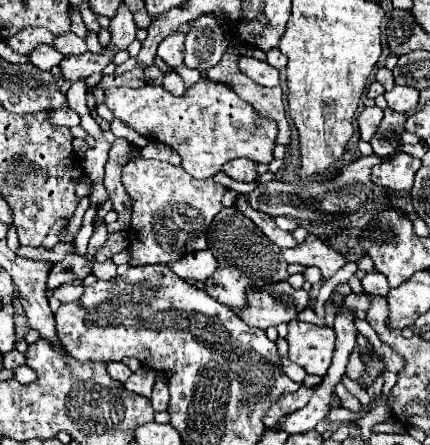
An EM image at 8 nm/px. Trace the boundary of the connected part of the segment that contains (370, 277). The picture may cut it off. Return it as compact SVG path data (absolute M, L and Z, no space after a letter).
M364 255L360 261L358 261L358 267L366 271L366 277L362 279L362 287L364 287L364 293L368 295L378 295L378 297L386 297L388 291L390 291L390 285L386 281L386 277L382 273L378 273L374 269L374 263L368 255Z

